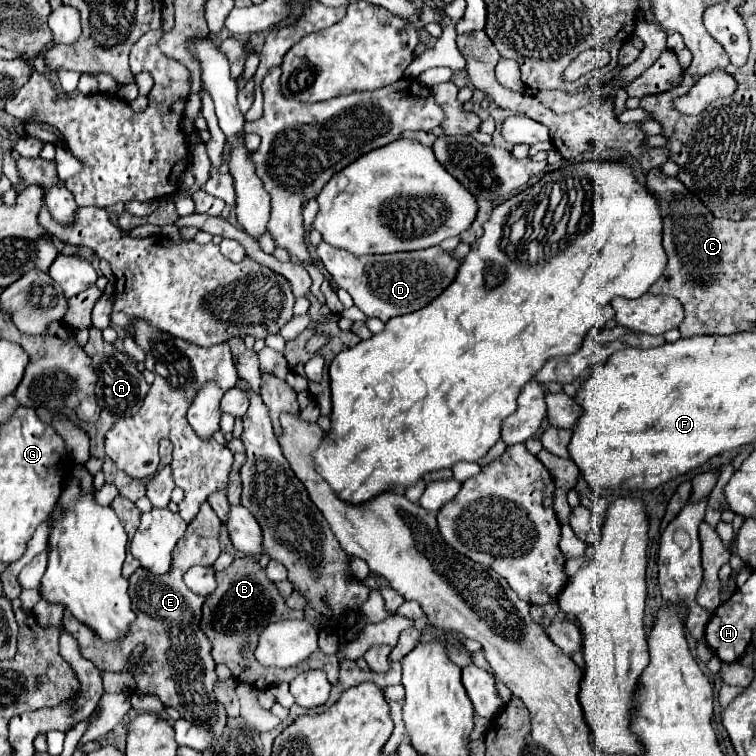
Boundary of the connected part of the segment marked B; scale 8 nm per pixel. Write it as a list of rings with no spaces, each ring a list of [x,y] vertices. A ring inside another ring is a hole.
[[[244,556],[244,558],[236,558],[232,562],[230,568],[216,572],[216,580],[218,580],[218,588],[214,594],[210,594],[204,602],[202,608],[202,630],[208,636],[208,640],[212,642],[212,658],[218,664],[226,664],[232,672],[234,678],[240,678],[240,682],[244,684],[254,684],[254,688],[258,690],[266,690],[272,684],[278,682],[290,682],[300,670],[308,670],[308,668],[320,668],[330,672],[330,680],[336,676],[338,672],[338,656],[330,654],[330,670],[328,666],[320,664],[320,660],[314,660],[314,666],[310,666],[310,660],[304,666],[294,666],[288,670],[282,668],[264,668],[254,660],[254,648],[258,642],[260,632],[278,620],[286,620],[286,618],[304,618],[304,612],[294,612],[286,606],[284,596],[278,592],[276,584],[272,580],[268,580],[266,570],[258,564],[258,560],[254,560],[252,556]],[[242,644],[248,644],[248,648],[242,650]]]

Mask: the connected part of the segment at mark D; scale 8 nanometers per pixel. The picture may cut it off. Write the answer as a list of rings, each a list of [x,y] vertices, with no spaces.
[[[326,242],[316,246],[316,254],[334,280],[336,288],[348,290],[354,304],[368,316],[376,316],[382,322],[414,312],[432,302],[456,276],[460,262],[442,248],[426,248],[416,252],[394,252],[382,256],[354,256],[346,250],[332,248]]]

